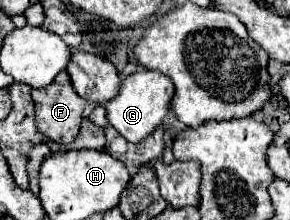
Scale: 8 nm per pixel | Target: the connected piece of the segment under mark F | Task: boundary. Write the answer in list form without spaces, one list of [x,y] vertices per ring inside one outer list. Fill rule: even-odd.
[[[57,74],[45,90],[33,90],[31,96],[35,102],[37,130],[45,134],[45,140],[69,146],[79,132],[81,112],[85,108],[85,98],[73,90],[69,74]]]

